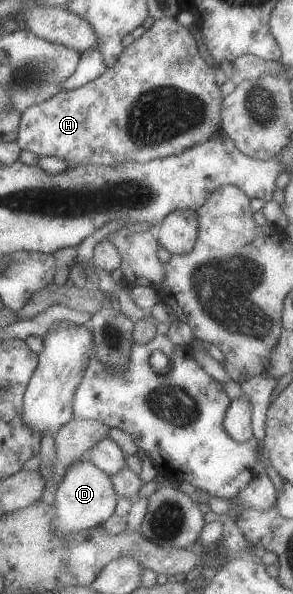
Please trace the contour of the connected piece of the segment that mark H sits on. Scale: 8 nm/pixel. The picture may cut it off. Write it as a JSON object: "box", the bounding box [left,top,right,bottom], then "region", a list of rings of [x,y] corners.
{"box":[18,17,224,166],"region":[[[163,17],[161,21],[156,21],[142,36],[126,46],[123,55],[119,58],[115,67],[108,70],[87,85],[59,92],[53,99],[48,99],[43,103],[32,105],[25,110],[22,115],[18,143],[23,151],[31,151],[37,156],[51,156],[72,162],[75,166],[81,165],[100,165],[110,166],[119,165],[125,162],[151,162],[157,158],[164,158],[171,155],[179,155],[201,143],[205,143],[217,133],[222,127],[222,103],[224,101],[221,87],[217,83],[217,75],[211,60],[206,60],[199,51],[199,43],[193,37],[193,33],[181,23],[177,23],[175,17]]]}

